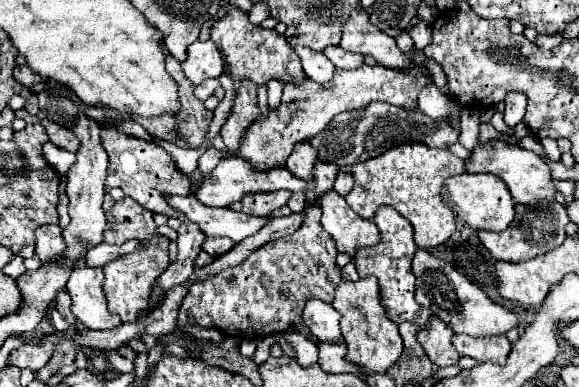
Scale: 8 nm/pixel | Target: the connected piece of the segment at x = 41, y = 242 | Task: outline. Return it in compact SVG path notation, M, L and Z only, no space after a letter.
M57 224L39 226L35 230L35 256L41 262L51 262L51 258L55 258L55 254L59 254L59 250L63 250L61 228Z

